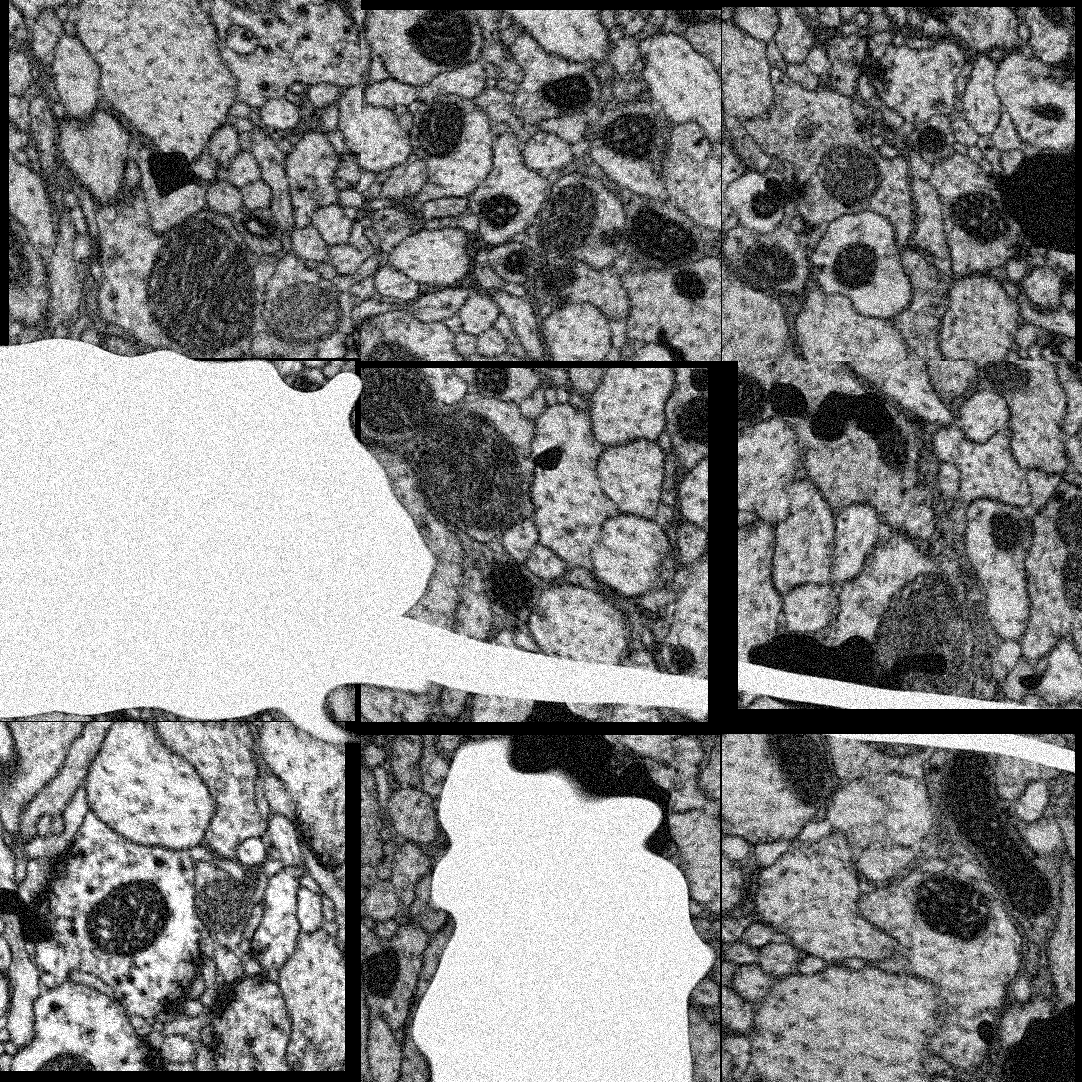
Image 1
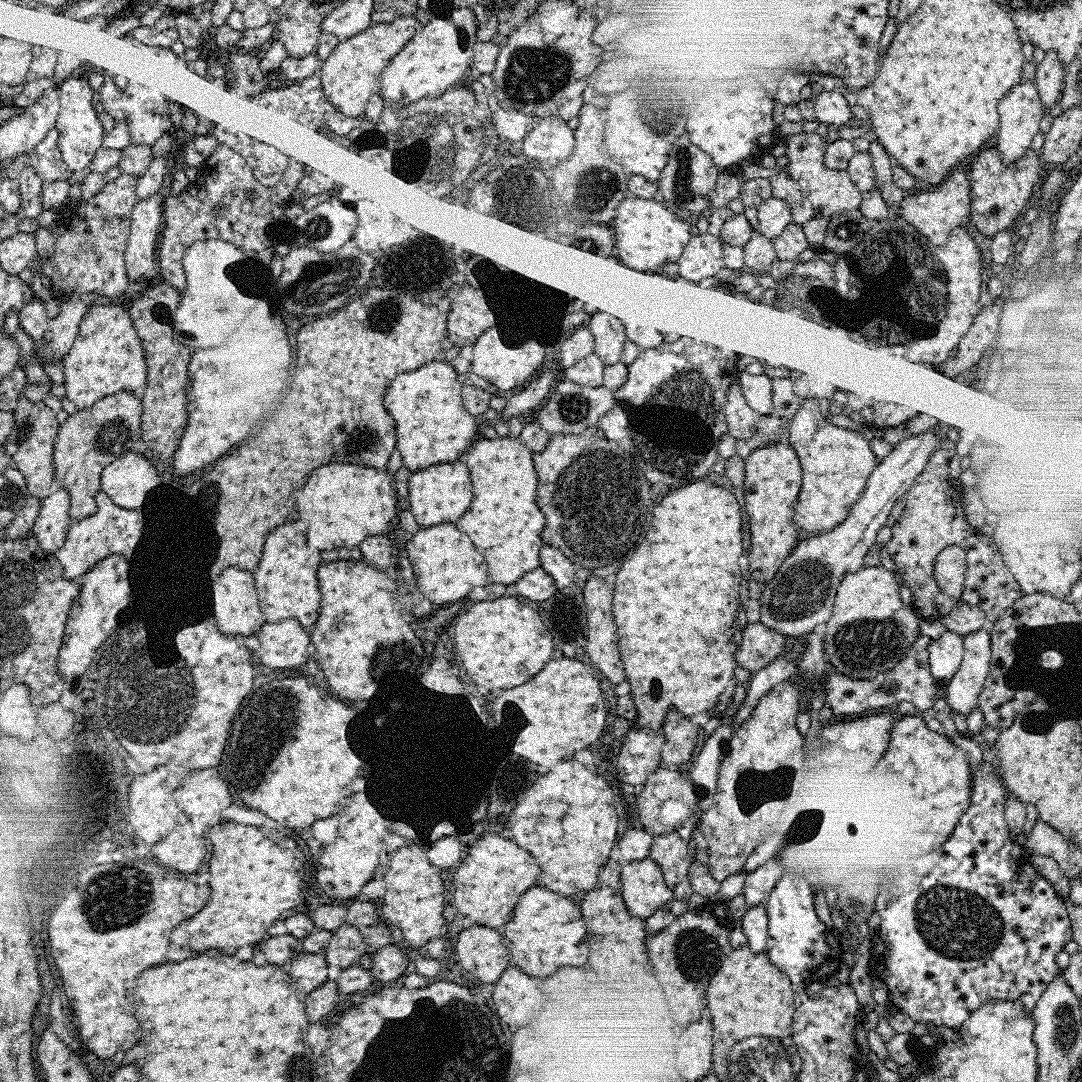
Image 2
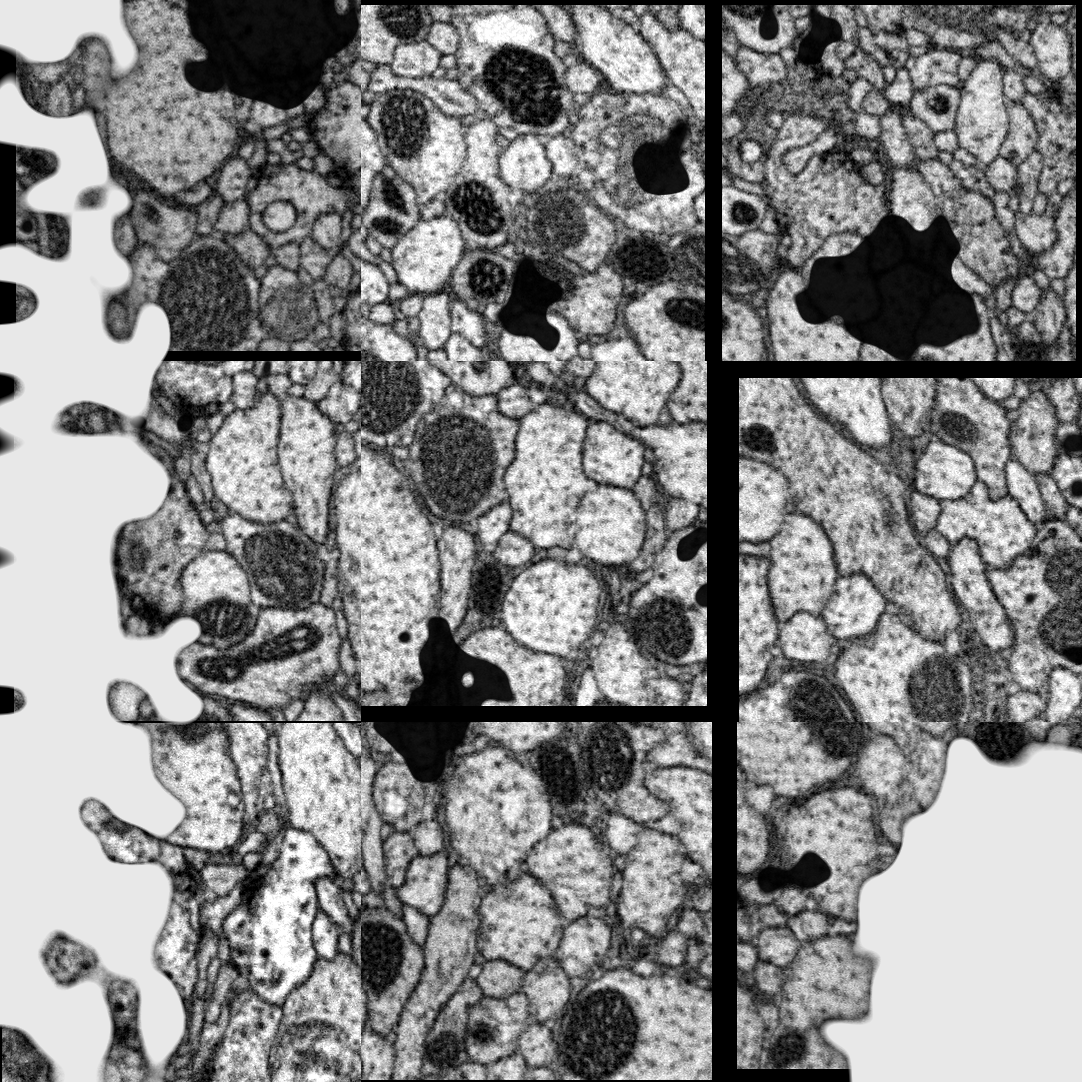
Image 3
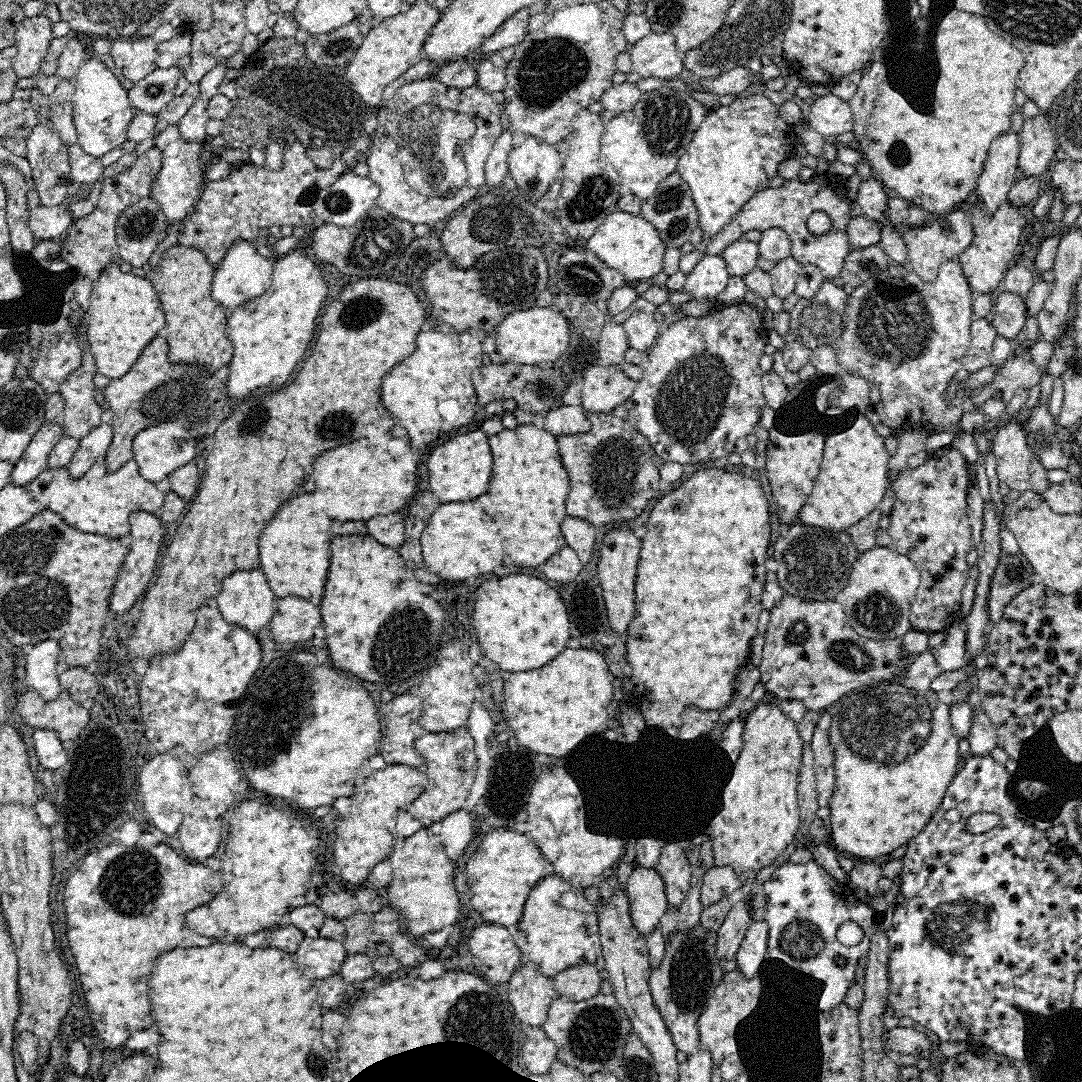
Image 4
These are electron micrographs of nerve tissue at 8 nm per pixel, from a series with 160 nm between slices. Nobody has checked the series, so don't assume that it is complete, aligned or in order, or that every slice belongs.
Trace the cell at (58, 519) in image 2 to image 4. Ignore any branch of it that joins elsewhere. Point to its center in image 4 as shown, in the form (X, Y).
(96, 445)

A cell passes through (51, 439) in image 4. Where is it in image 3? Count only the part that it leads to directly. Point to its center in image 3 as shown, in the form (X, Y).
(1069, 473)

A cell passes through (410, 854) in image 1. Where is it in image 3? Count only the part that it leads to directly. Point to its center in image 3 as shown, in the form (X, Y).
(398, 848)

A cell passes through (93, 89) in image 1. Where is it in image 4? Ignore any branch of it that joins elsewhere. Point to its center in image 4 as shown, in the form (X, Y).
(1003, 160)

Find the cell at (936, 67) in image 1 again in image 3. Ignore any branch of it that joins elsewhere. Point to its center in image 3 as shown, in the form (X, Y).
(939, 67)

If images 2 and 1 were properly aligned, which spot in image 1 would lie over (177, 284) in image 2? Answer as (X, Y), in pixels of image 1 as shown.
(890, 246)

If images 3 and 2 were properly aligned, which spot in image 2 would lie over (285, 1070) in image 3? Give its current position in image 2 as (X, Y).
(793, 1078)

